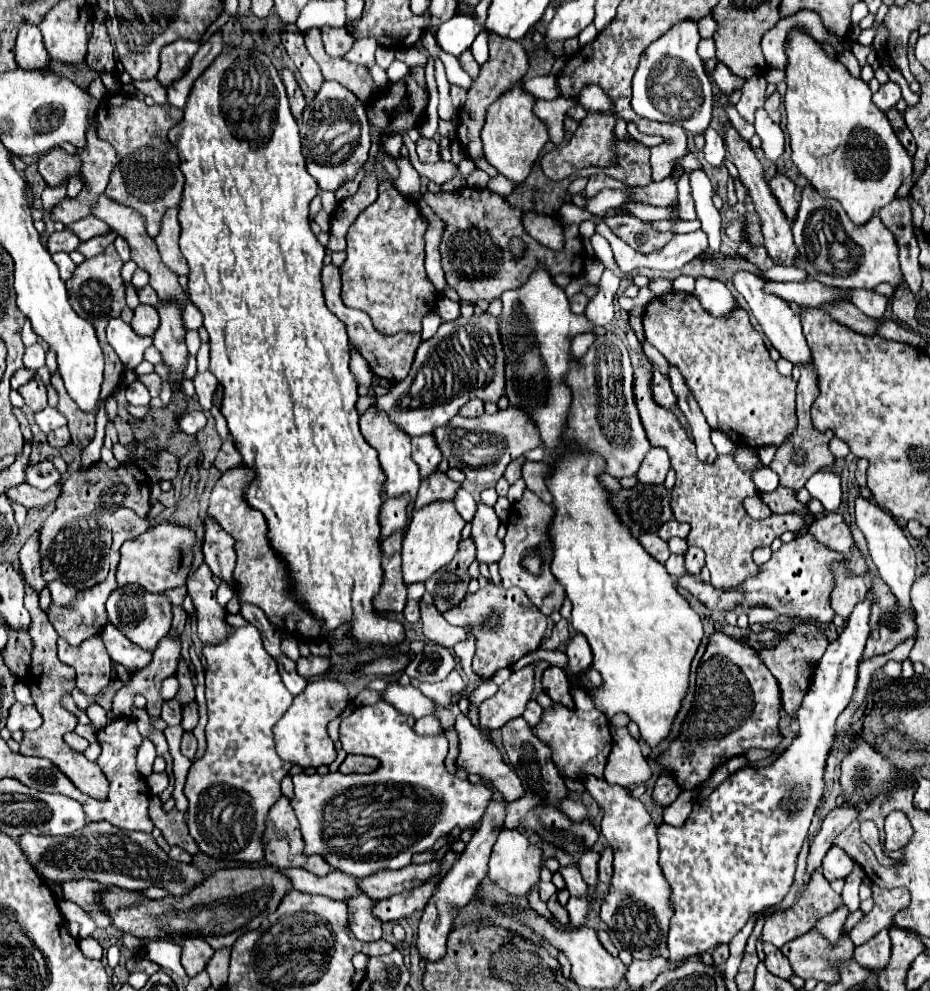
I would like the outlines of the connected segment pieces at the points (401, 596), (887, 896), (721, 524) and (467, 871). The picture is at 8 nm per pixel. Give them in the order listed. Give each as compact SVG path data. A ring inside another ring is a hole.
M395 532L381 544L383 584L373 598L373 608L377 612L403 612L407 604L407 588L401 578L401 538L403 534Z
M873 888L873 900L875 900L873 910L867 912L849 932L849 938L853 940L855 946L871 940L871 936L877 936L877 932L891 928L893 916L899 910L905 910L909 904L909 890L907 888L897 888L897 890Z
M635 366L635 404L639 410L641 424L647 432L647 440L657 446L665 448L671 456L671 466L677 474L675 488L671 492L671 510L675 520L689 522L691 532L687 536L687 546L699 546L707 554L707 568L711 572L711 584L719 590L737 590L747 578L759 574L759 566L751 560L751 552L761 546L771 546L775 538L779 538L783 532L797 532L803 528L805 518L795 514L785 514L781 518L769 518L769 520L753 520L745 508L743 500L755 492L755 486L751 484L751 472L739 470L735 462L735 454L739 446L727 455L719 455L715 462L703 464L697 458L695 444L687 436L685 428L677 420L677 416L665 408L661 408L653 398L653 382L651 372L645 366Z
M489 802L487 812L483 814L483 820L473 834L473 840L467 844L465 852L457 858L451 872L439 882L435 894L431 896L431 900L427 902L427 908L423 910L423 916L419 922L419 934L417 934L417 948L419 948L421 958L439 960L443 956L445 942L447 942L449 932L453 930L455 918L471 902L477 884L487 876L489 854L491 854L491 848L499 836L499 830L503 828L503 822L505 822L505 802Z

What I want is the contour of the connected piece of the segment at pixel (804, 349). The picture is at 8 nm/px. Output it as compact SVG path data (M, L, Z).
M737 270L733 274L733 286L747 300L747 304L749 304L753 316L757 318L757 322L761 324L765 336L779 350L779 354L783 358L791 360L793 364L803 364L803 362L811 360L811 352L809 352L809 346L807 346L803 330L801 330L801 318L799 318L799 314L795 314L791 310L787 300L783 300L783 298L779 298L775 294L765 292L765 280L761 276L757 276L757 274L747 272L747 270Z

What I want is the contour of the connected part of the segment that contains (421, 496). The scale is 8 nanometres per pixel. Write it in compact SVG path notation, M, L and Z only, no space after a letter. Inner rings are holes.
M433 472L425 480L421 480L421 488L417 492L415 508L419 510L431 502L451 500L451 496L455 496L455 488L459 488L457 482L451 482L443 472Z

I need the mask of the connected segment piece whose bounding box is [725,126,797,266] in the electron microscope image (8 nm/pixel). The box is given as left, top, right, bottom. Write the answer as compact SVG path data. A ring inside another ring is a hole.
M727 126L725 130L725 146L727 146L727 160L731 160L737 170L739 170L739 180L741 184L747 188L747 194L751 196L753 200L753 206L755 206L755 212L761 220L761 232L763 232L763 246L765 250L769 252L769 256L773 260L777 260L777 264L785 264L785 266L793 266L793 260L797 256L797 248L793 244L793 234L791 234L791 222L787 220L787 216L783 214L777 198L773 196L765 176L763 176L763 166L761 162L757 160L757 156L753 154L751 146L747 142L741 140L741 136L735 132L733 126Z

